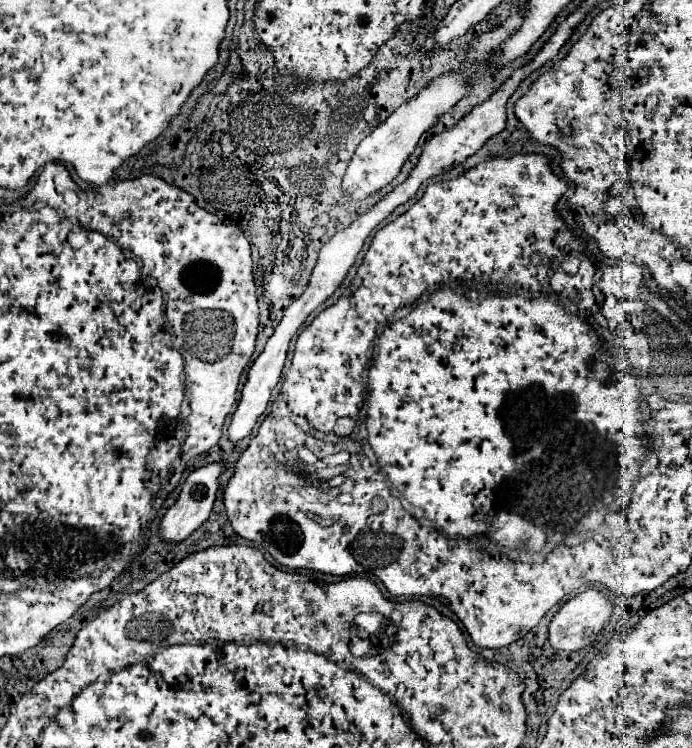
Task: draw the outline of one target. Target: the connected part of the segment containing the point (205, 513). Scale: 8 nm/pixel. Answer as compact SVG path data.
M219 460L219 462L211 462L211 464L205 464L197 470L193 470L185 484L183 484L183 490L179 494L179 500L167 510L167 514L163 516L161 520L161 526L159 526L159 536L163 540L169 540L169 542L181 542L185 540L193 530L197 530L211 514L211 508L213 508L213 502L215 502L215 494L217 494L217 488L219 488L219 478L221 474L227 470L227 462L225 460Z

